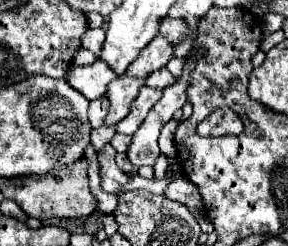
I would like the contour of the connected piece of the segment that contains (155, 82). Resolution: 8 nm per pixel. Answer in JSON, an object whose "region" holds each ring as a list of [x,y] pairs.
{"region":[[[162,67],[160,71],[154,71],[150,77],[146,77],[146,85],[148,87],[154,87],[154,89],[164,89],[164,87],[172,85],[174,81],[176,79],[172,77],[172,73],[166,67]]]}

